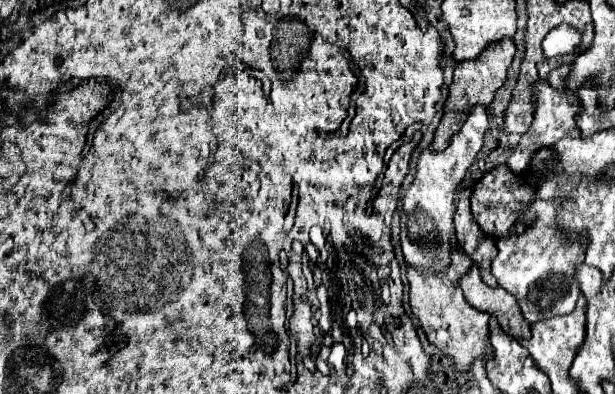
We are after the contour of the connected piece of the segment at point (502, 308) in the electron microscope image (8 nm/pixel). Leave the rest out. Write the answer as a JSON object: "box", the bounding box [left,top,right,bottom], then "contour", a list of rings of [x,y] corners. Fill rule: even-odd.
{"box":[459,265,531,339],"contour":[[[471,265],[471,269],[461,277],[459,285],[463,289],[463,295],[467,297],[467,303],[479,311],[497,315],[499,325],[505,329],[507,335],[515,339],[531,337],[531,327],[519,313],[515,297],[511,297],[511,293],[507,293],[503,287],[489,287],[481,279],[479,269],[475,265]]]}

